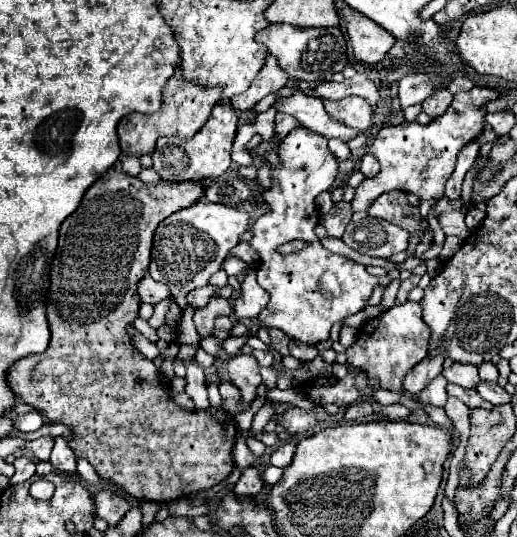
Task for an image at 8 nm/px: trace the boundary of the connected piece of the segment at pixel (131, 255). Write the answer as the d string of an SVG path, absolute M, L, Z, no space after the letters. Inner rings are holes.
M110 168L104 176L100 176L84 194L84 200L82 204L76 208L76 212L72 212L60 226L60 244L58 244L58 252L56 252L56 258L52 262L52 272L50 272L50 292L48 292L48 304L46 304L46 314L48 314L48 322L50 322L50 330L52 330L52 340L50 340L50 346L46 352L38 354L38 362L36 366L32 368L32 378L30 378L30 384L32 384L32 392L16 392L16 396L34 406L38 412L44 414L46 420L50 422L60 422L60 424L66 424L66 426L72 426L74 428L74 440L70 440L70 446L72 450L76 452L76 456L84 456L90 460L90 464L96 468L98 476L112 482L112 484L118 484L122 486L128 494L132 494L134 498L138 500L150 500L150 502L158 502L158 504L166 504L166 502L172 502L172 500L178 500L178 498L186 498L190 494L196 494L196 492L202 492L202 490L208 490L216 484L220 484L222 480L228 478L228 474L234 470L234 464L232 464L232 446L234 446L234 438L236 438L236 420L222 408L208 408L204 412L190 412L190 410L184 410L180 406L176 406L172 400L170 400L170 394L168 394L168 382L164 380L162 372L156 370L156 366L144 358L140 352L134 350L128 334L126 334L126 326L132 324L138 316L138 306L140 306L140 300L136 296L136 284L142 276L146 276L148 272L148 264L150 264L150 248L152 248L152 236L154 236L154 230L156 226L166 218L170 216L172 212L178 212L182 208L188 208L192 206L194 202L198 202L200 198L204 196L204 184L198 184L198 180L186 180L186 182L158 182L158 184L144 184L138 194L130 194L130 176L124 174L124 172L118 172L114 168Z

